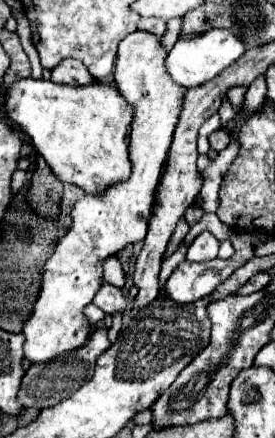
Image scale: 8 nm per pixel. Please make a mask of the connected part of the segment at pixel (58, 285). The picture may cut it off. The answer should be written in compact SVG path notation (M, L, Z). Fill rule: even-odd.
M132 33L122 43L118 45L118 55L116 55L116 69L114 69L114 81L116 89L120 95L132 105L134 117L132 117L132 137L130 137L130 163L132 163L132 173L126 181L120 181L118 185L110 185L94 195L82 195L72 211L70 211L70 229L66 231L64 237L58 239L52 255L46 259L44 269L42 269L42 283L40 283L40 295L34 303L34 309L30 317L22 323L22 333L26 337L24 341L24 357L30 363L46 363L58 357L60 353L74 351L82 347L90 335L90 323L86 321L82 309L92 301L100 287L102 279L102 261L110 255L116 255L122 251L126 245L138 243L146 237L148 231L148 219L150 219L150 209L154 203L154 191L160 181L160 171L162 163L168 155L174 127L178 123L180 111L182 111L182 101L186 89L176 85L164 71L164 59L166 51L160 47L160 37L154 37L152 33Z

